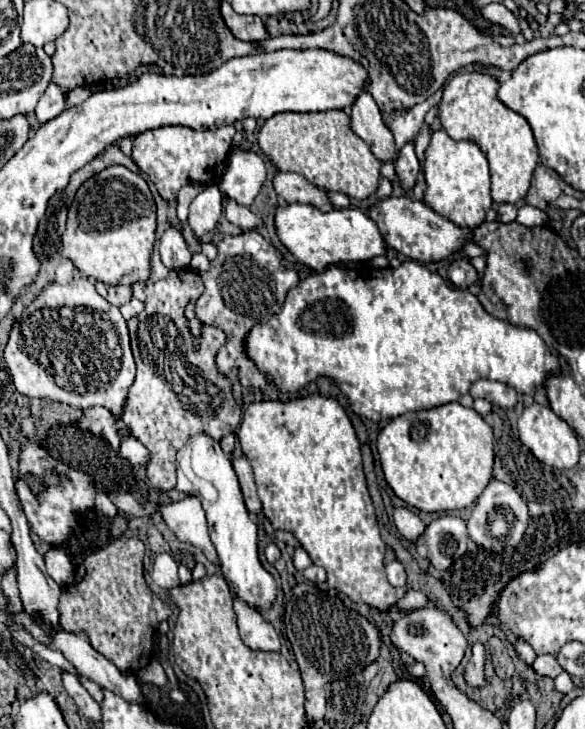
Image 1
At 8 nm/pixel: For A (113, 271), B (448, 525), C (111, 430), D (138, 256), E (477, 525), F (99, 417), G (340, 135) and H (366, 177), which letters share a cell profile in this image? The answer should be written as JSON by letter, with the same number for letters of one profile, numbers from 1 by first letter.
{"A":1,"B":2,"C":3,"D":1,"E":4,"F":3,"G":5,"H":5}

